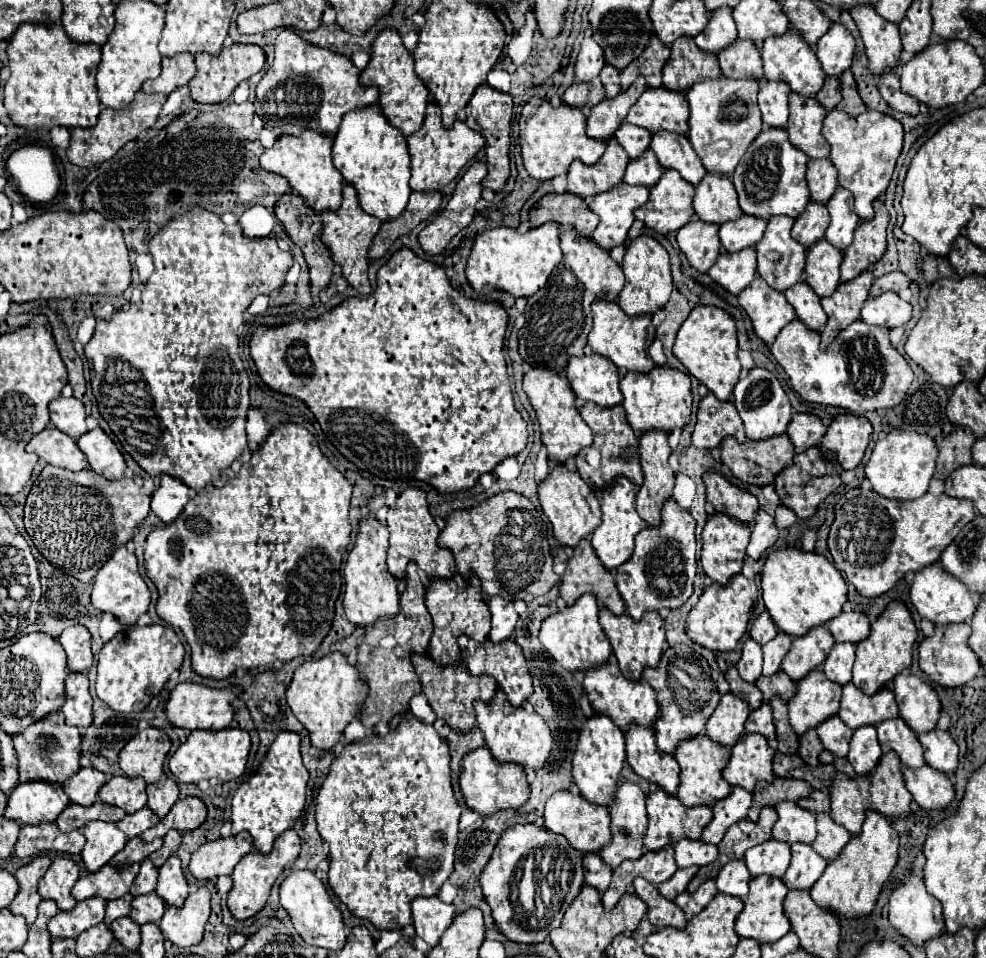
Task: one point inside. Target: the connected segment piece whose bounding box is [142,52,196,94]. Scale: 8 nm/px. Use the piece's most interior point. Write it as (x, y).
(176, 70)

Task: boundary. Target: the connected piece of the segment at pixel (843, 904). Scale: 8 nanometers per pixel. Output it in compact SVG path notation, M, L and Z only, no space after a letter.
M868 810L862 832L852 836L842 852L828 862L824 874L814 882L810 894L812 900L832 912L838 912L846 918L866 916L874 910L876 898L890 876L898 860L898 832L892 828L890 820L880 812Z

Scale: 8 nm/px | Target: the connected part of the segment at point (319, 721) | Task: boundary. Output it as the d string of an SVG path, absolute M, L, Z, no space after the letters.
M332 652L318 660L304 662L294 670L292 682L286 690L286 700L294 716L310 732L312 744L316 748L332 748L340 740L342 730L348 726L348 722L364 704L366 692L368 684L366 680L362 680L358 668L350 664L344 654Z

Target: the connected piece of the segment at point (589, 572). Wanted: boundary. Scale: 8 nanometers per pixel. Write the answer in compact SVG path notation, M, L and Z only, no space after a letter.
M582 538L582 542L574 548L572 558L566 562L566 572L560 582L560 596L570 606L586 592L596 594L600 604L610 608L614 614L624 612L624 602L616 590L614 574L602 568L590 540Z

